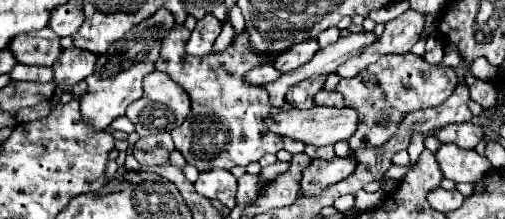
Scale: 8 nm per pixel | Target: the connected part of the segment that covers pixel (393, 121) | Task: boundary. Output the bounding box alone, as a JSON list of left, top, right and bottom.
[337,54,459,148]

